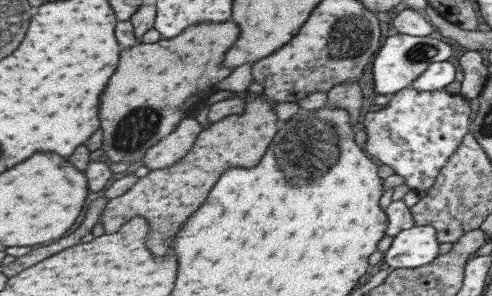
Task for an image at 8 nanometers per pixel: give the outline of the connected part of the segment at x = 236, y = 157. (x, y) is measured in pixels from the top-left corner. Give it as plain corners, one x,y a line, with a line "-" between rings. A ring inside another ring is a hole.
258,97
245,101
244,110
240,114
224,117
203,129
187,155
181,157
177,163
167,169
149,170
123,195
107,200
99,217
99,223
103,225
105,233
115,233
131,217
141,215
149,223
149,251
153,255
165,255
169,243
173,241
173,235
187,221
187,217
205,201
215,179
229,167
253,167
259,161
265,147
275,135
277,122
275,112
267,99

